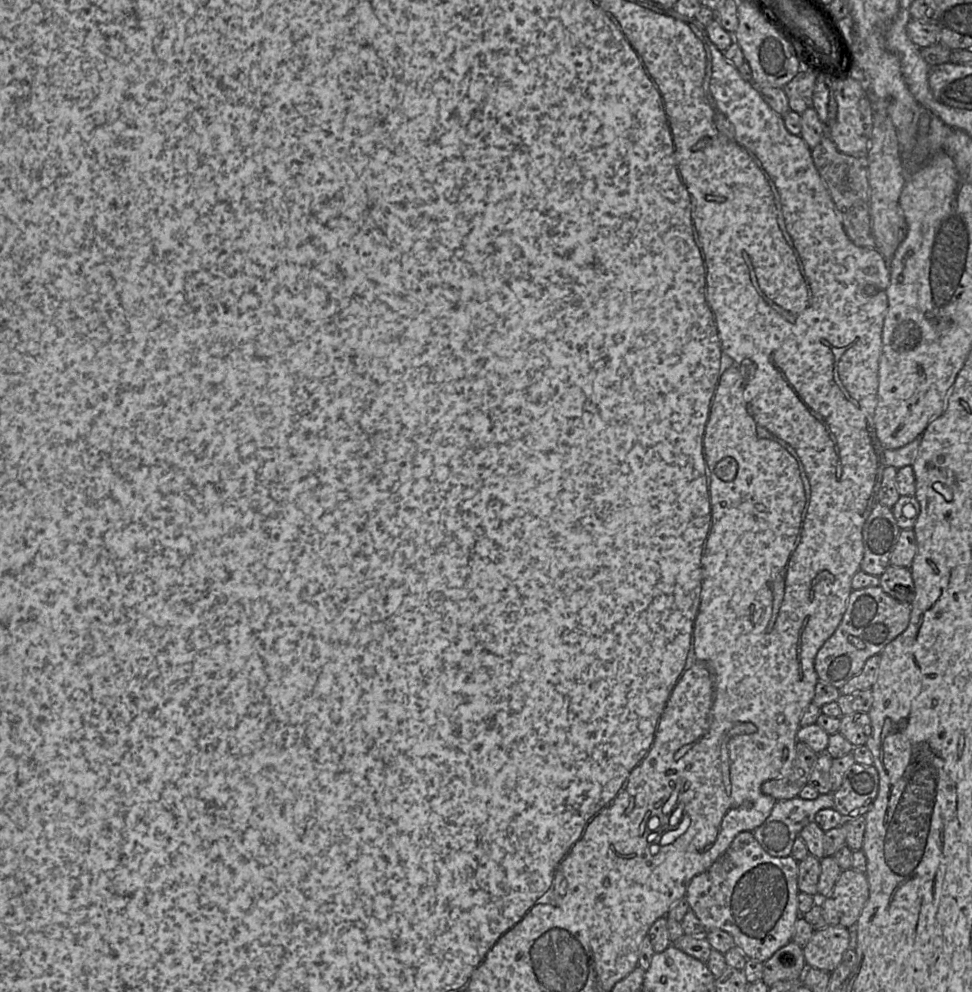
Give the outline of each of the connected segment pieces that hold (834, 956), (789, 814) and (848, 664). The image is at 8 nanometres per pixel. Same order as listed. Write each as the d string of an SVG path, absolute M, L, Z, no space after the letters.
M828 925L816 930L803 947L806 964L831 973L841 963L849 944L850 932L845 927Z
M820 794L813 800L795 797L777 801L769 817L752 834L771 856L791 856L793 844L801 830L814 822L818 811L828 808L834 808L832 794Z
M880 586L853 589L840 624L815 657L819 682L840 689L861 672L870 657L880 655L891 641L906 630L910 614L909 603L894 599Z

